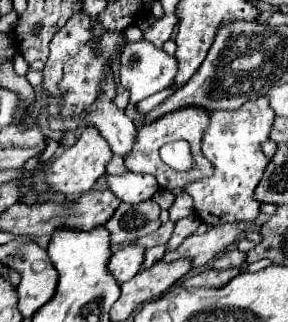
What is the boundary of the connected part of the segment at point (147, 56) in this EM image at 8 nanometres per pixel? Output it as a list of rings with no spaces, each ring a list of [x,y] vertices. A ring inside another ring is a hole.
[[[141,40],[141,42],[129,42],[125,46],[125,50],[121,52],[119,56],[119,70],[121,70],[121,84],[129,90],[131,94],[131,102],[129,102],[125,109],[126,114],[131,118],[137,127],[142,126],[144,121],[144,114],[140,113],[136,109],[136,104],[139,100],[159,92],[159,90],[165,90],[167,86],[173,84],[175,80],[175,74],[177,74],[177,60],[173,56],[167,56],[163,50],[155,48],[151,42],[147,40]]]

